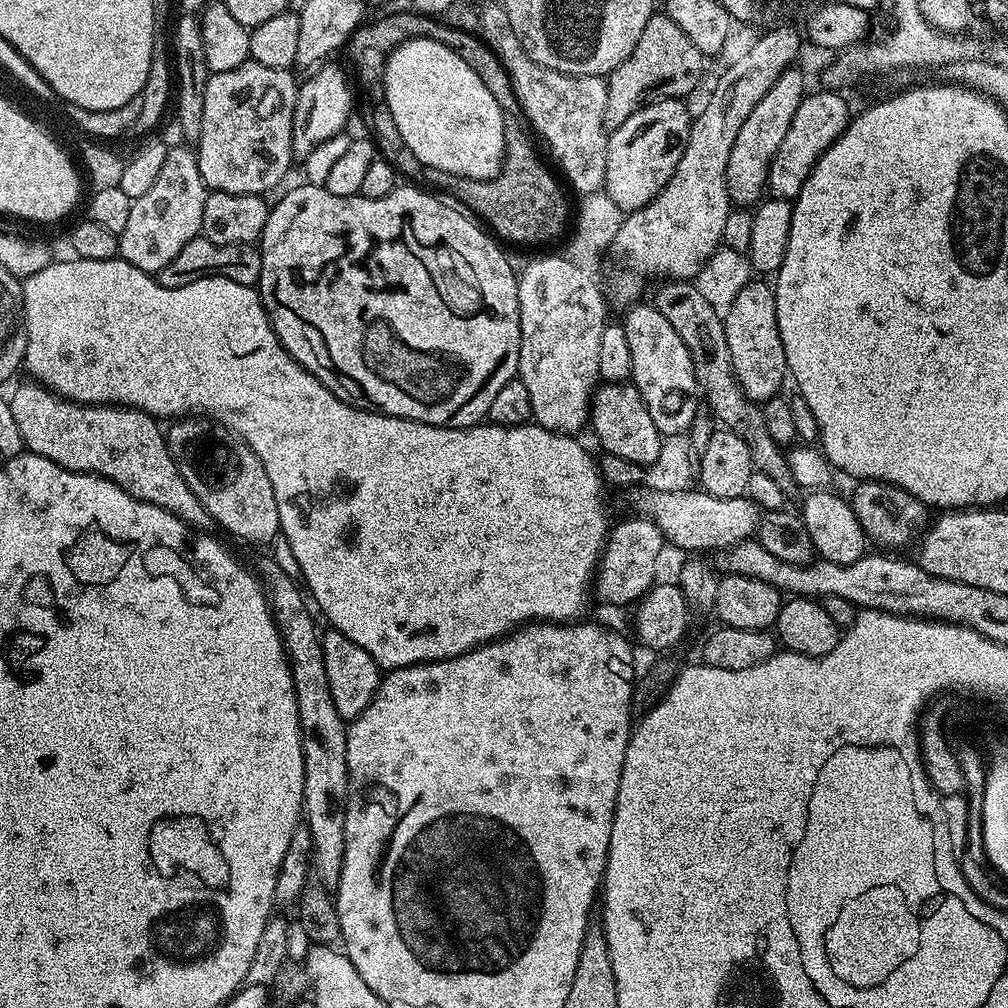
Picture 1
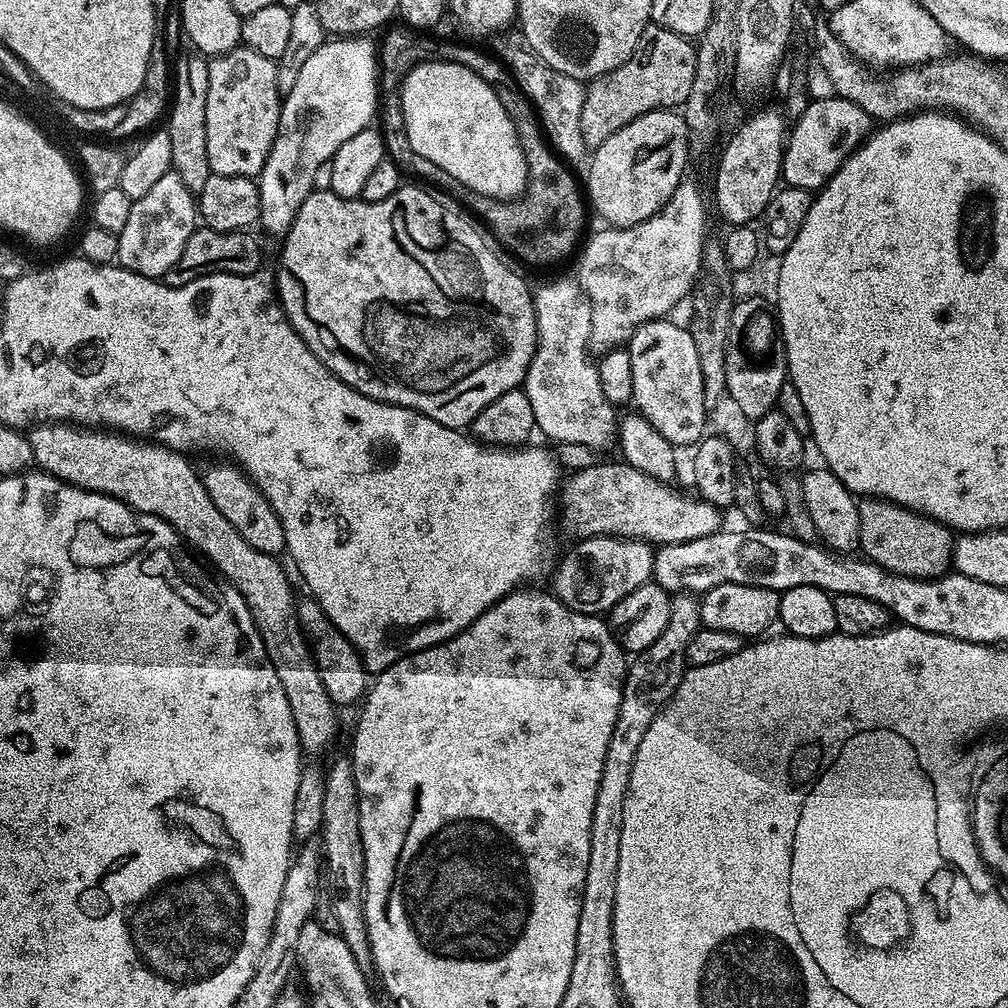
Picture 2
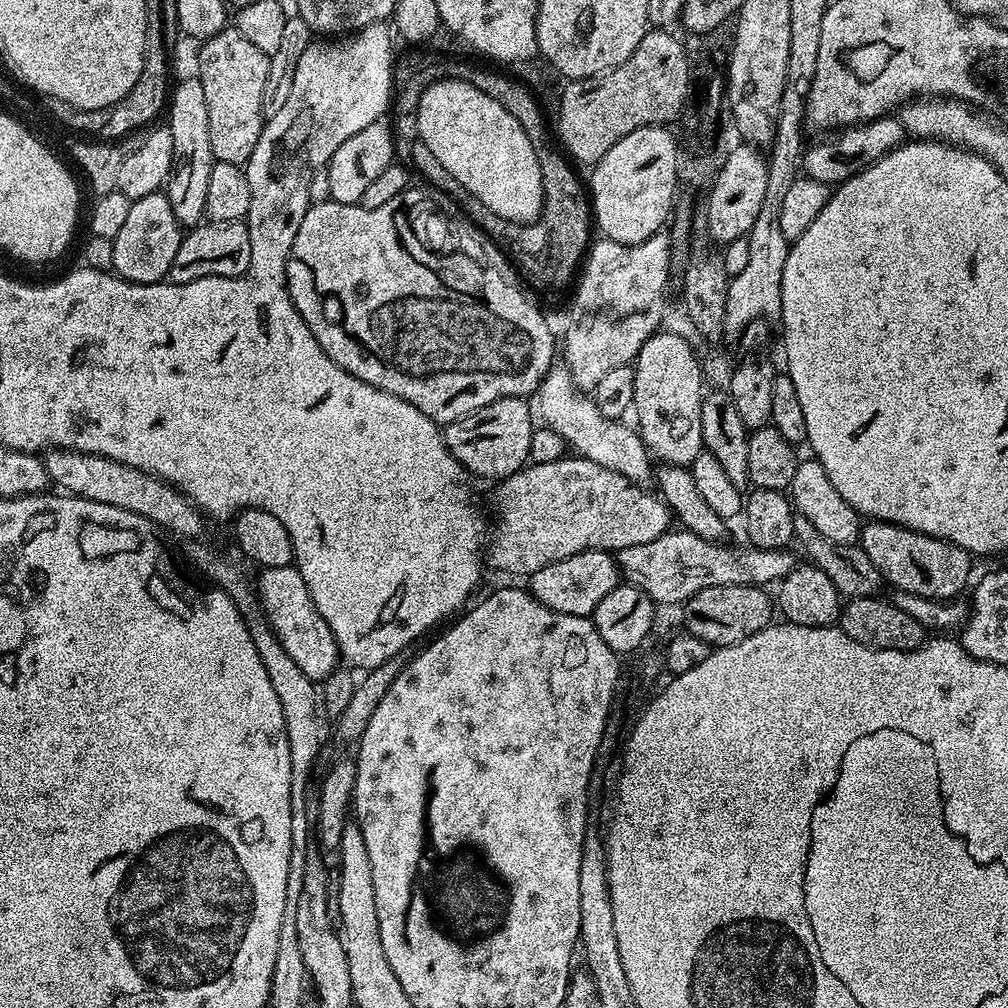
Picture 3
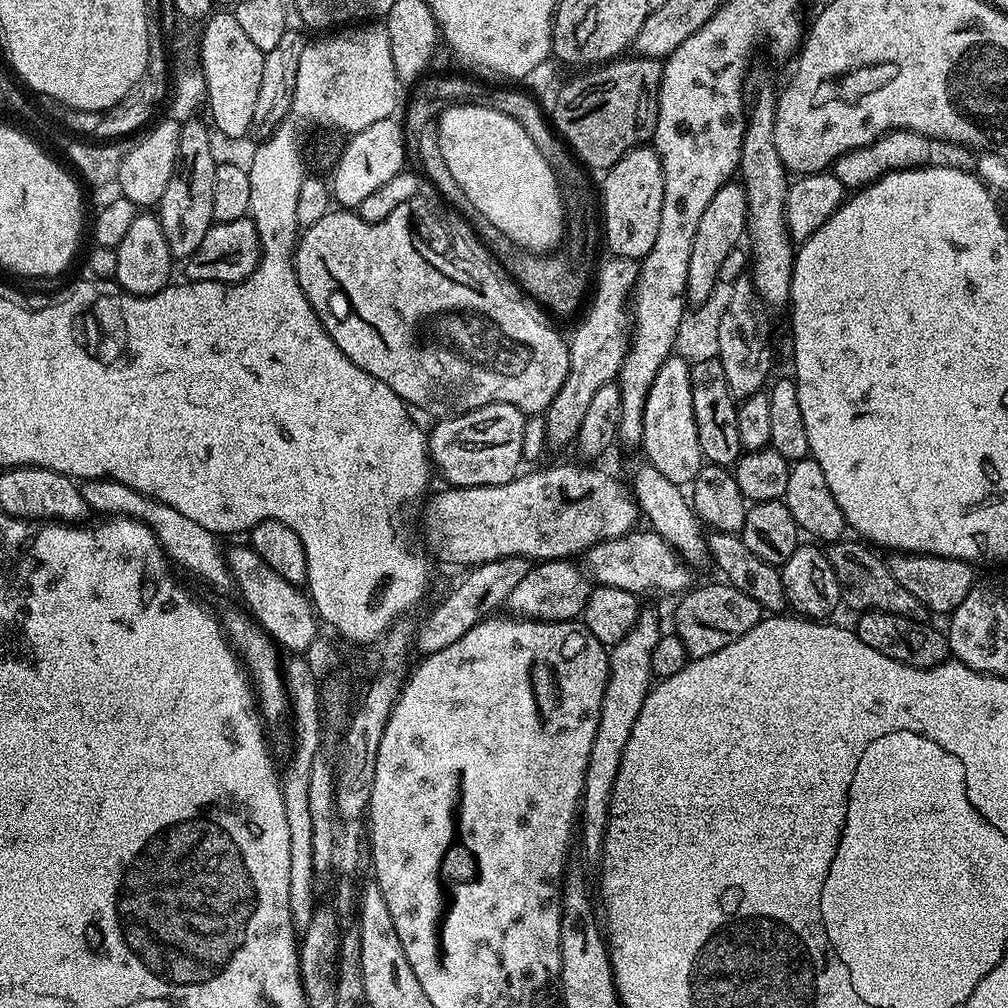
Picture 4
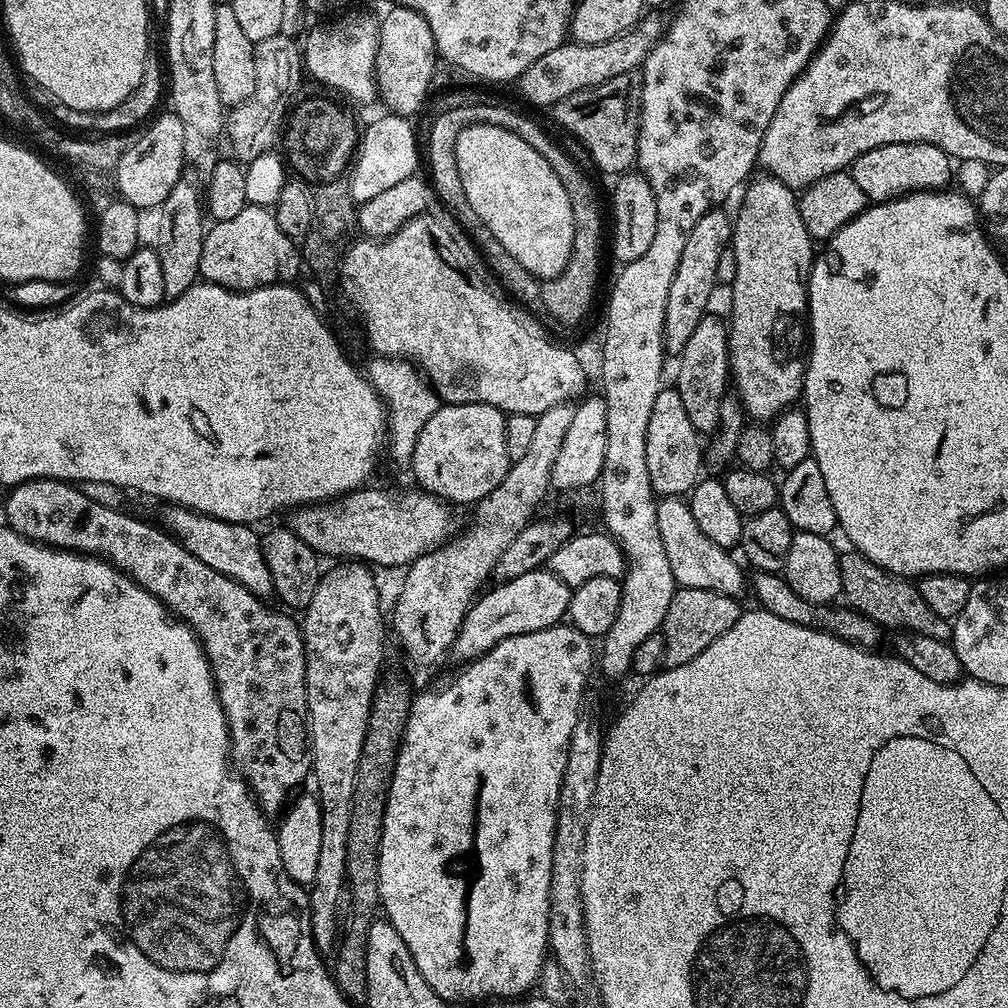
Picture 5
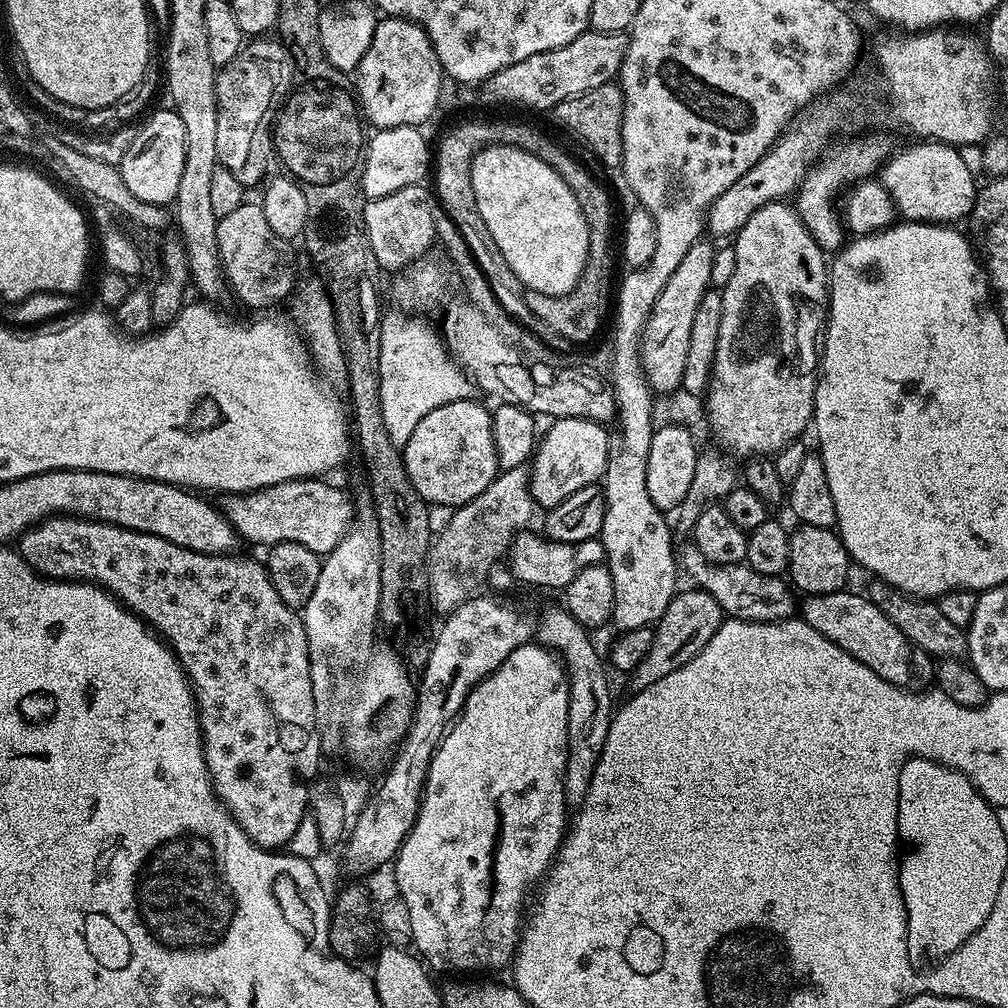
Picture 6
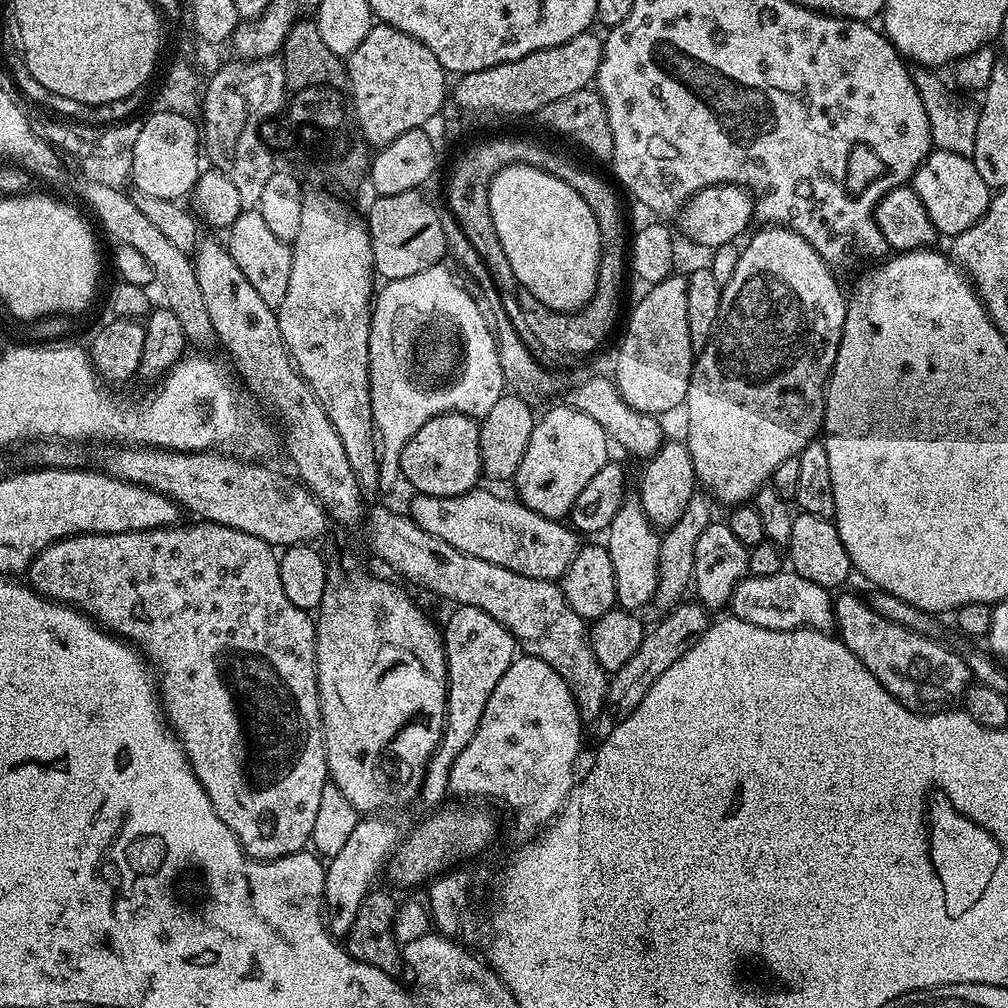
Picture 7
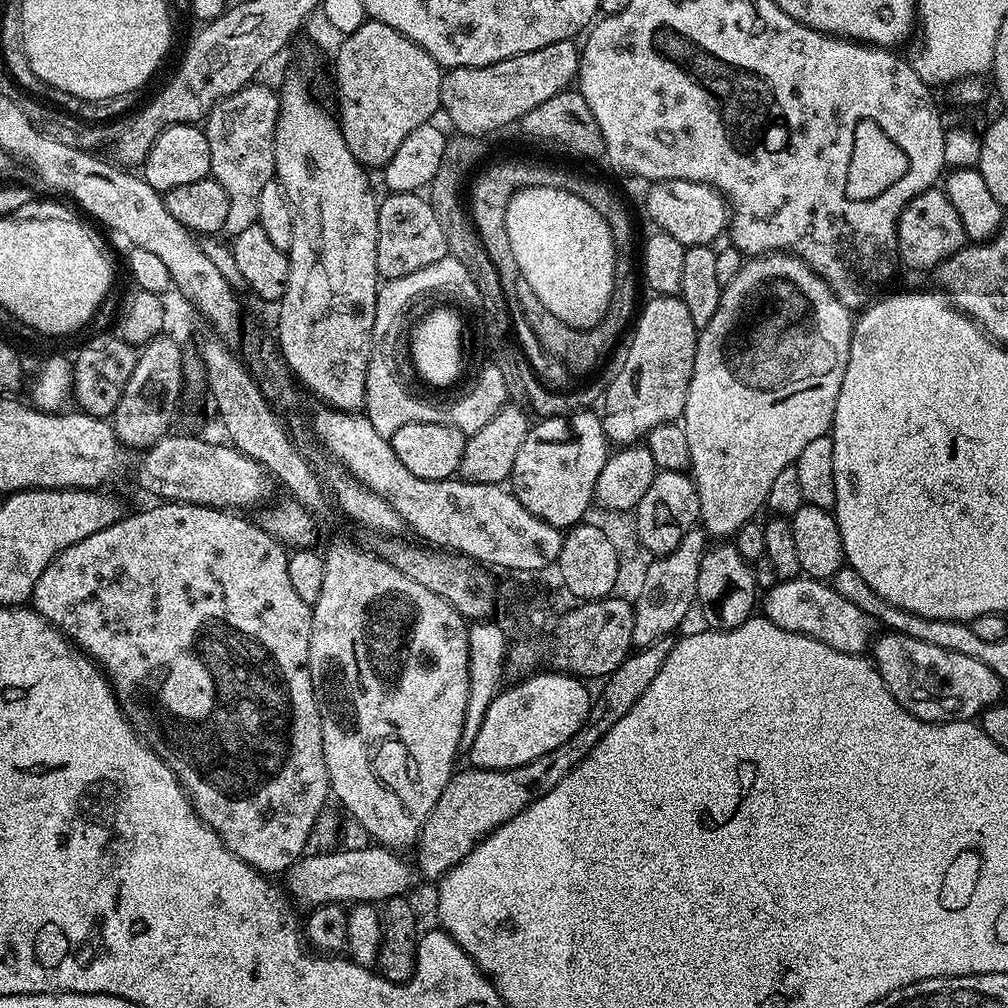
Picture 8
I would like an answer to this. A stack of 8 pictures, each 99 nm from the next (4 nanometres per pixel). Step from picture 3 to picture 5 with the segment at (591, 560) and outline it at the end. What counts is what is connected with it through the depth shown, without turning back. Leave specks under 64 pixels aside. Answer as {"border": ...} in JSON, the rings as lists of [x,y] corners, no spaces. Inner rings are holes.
{"border":[[[541,566],[526,574],[518,574],[518,578],[499,581],[495,586],[497,588],[489,587],[483,594],[477,595],[464,615],[456,641],[450,649],[451,655],[456,655],[460,662],[478,659],[483,652],[489,652],[506,638],[555,628],[568,615],[572,589],[549,572],[547,567]]]}

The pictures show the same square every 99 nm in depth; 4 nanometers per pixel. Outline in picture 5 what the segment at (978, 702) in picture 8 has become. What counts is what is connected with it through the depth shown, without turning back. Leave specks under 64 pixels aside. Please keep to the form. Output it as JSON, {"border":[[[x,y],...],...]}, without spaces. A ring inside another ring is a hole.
{"border":[[[755,571],[750,578],[750,588],[757,598],[756,602],[767,609],[768,612],[775,614],[778,618],[783,618],[786,622],[794,622],[795,625],[815,628],[821,632],[831,632],[838,639],[846,641],[848,644],[855,644],[861,648],[869,650],[877,647],[876,643],[882,635],[881,629],[870,618],[866,618],[855,608],[847,606],[829,606],[827,604],[811,604],[795,594],[792,587],[787,584],[779,573],[757,572]]]}

